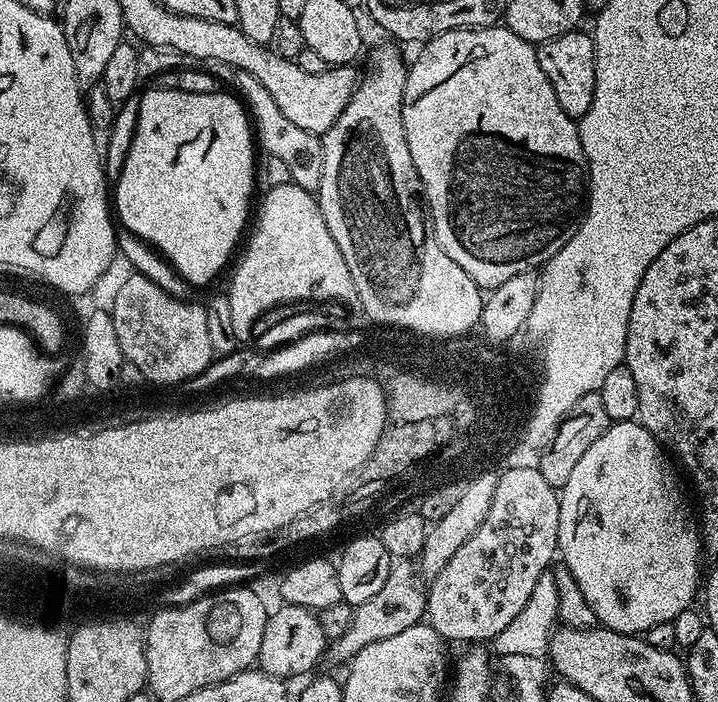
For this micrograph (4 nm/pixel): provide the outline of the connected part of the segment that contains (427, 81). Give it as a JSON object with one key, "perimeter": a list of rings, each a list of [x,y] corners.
{"perimeter":[[[506,26],[450,30],[438,34],[421,48],[424,49],[417,54],[416,61],[408,64],[402,106],[402,126],[410,146],[410,158],[416,167],[430,223],[442,250],[446,250],[448,257],[458,262],[458,266],[462,266],[462,270],[466,270],[466,274],[470,274],[481,289],[491,290],[506,282],[506,278],[514,278],[514,274],[531,272],[547,264],[549,258],[558,254],[558,250],[562,250],[562,246],[566,246],[566,242],[570,242],[570,238],[580,229],[588,198],[588,163],[582,150],[580,130],[577,121],[568,116],[562,106],[558,106],[554,86],[550,86],[550,78],[546,78],[546,74],[542,74],[542,66],[538,66],[536,48],[518,38],[518,34]]]}

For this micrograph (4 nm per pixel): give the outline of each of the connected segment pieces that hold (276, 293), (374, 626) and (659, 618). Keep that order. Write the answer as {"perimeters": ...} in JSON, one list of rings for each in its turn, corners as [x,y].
{"perimeters":[[[[293,183],[269,188],[263,195],[260,209],[254,212],[256,229],[247,237],[244,257],[236,269],[231,269],[232,281],[226,289],[236,337],[251,341],[252,327],[263,312],[295,300],[341,300],[346,307],[359,309],[354,278],[350,278],[346,258],[342,258],[342,250],[338,250],[338,242],[322,218],[319,199]]],[[[396,560],[390,570],[390,578],[386,578],[382,590],[378,590],[378,594],[374,594],[370,602],[355,605],[352,624],[346,634],[331,641],[330,656],[332,652],[334,659],[351,662],[366,646],[382,642],[382,638],[394,638],[394,634],[402,634],[402,630],[410,630],[410,626],[421,623],[426,616],[428,597],[425,589],[416,585],[415,575],[417,576],[417,573],[412,560]]],[[[622,420],[609,423],[608,429],[582,454],[578,466],[574,466],[574,471],[570,473],[570,479],[566,481],[566,486],[559,489],[560,497],[560,517],[558,518],[558,556],[563,564],[569,568],[574,581],[578,584],[586,602],[596,615],[597,621],[603,627],[615,632],[627,632],[629,634],[646,634],[654,626],[659,624],[671,624],[682,610],[693,607],[698,593],[702,588],[702,572],[700,576],[700,556],[702,557],[702,532],[697,521],[688,513],[688,504],[684,501],[684,492],[680,489],[680,480],[676,477],[677,469],[672,469],[673,461],[666,455],[665,449],[658,443],[652,435],[644,429],[636,420]]]]}

